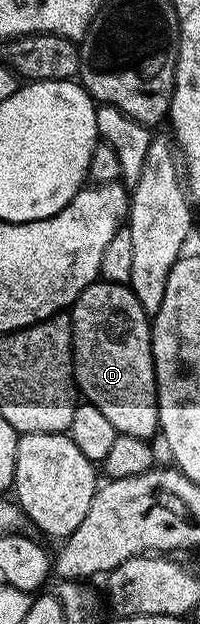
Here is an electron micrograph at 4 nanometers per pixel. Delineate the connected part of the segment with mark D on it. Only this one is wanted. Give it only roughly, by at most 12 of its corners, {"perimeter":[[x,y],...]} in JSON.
{"perimeter":[[122,283],[70,308],[73,374],[121,435],[159,431],[152,320]]}

